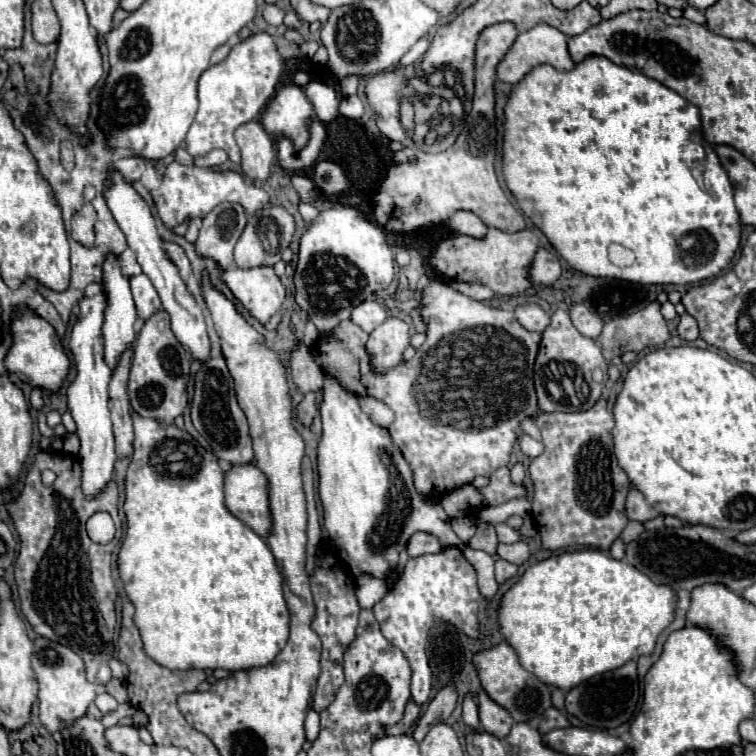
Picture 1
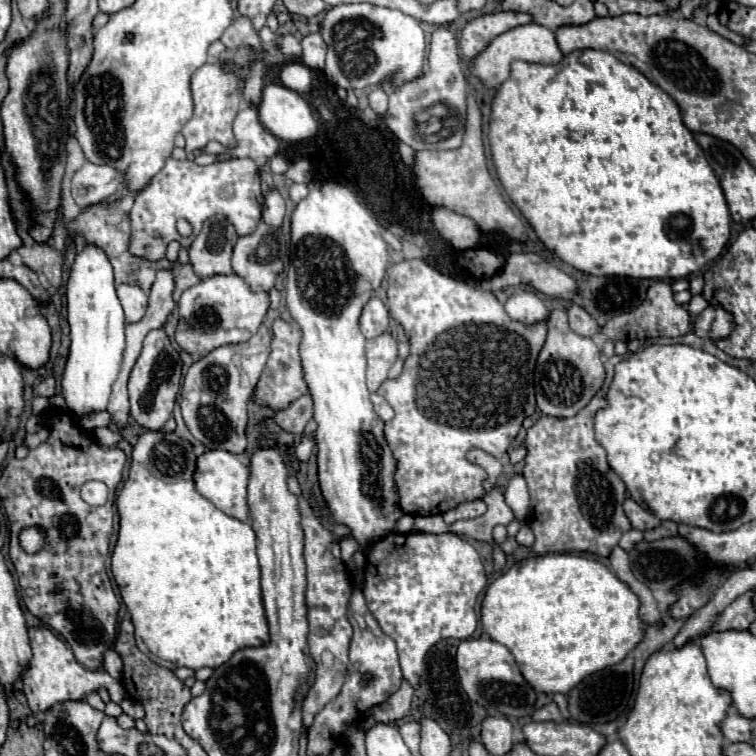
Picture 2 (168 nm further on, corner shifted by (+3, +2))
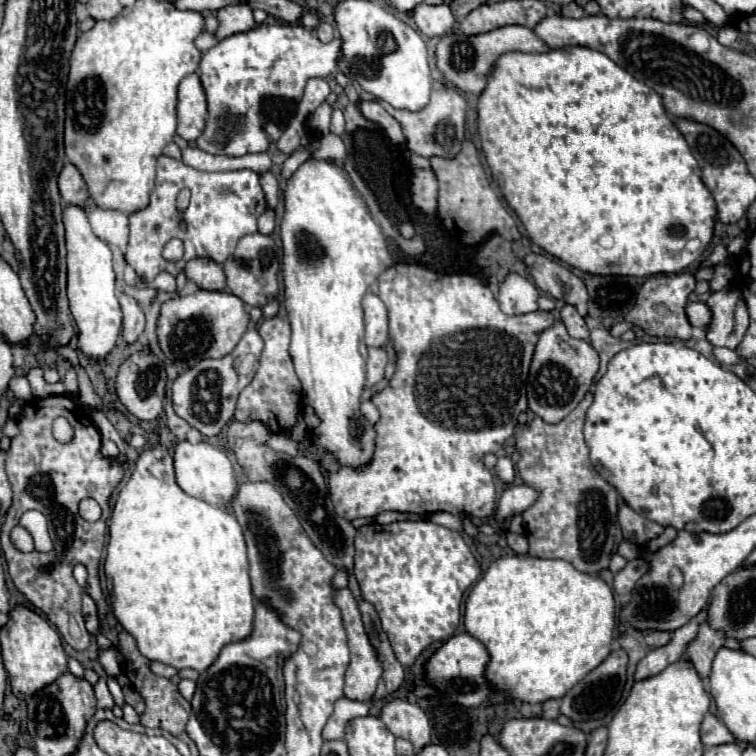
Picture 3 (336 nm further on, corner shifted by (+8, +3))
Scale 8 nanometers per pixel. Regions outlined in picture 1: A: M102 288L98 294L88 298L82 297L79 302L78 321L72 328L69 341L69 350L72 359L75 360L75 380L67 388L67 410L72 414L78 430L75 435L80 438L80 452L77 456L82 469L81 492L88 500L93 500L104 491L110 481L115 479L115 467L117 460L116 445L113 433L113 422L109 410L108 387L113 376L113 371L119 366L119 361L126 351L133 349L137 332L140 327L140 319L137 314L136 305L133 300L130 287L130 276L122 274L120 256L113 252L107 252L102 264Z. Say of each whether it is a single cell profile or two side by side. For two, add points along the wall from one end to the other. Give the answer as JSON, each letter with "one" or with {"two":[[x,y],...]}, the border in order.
{"A":{"two":[[102,290],[105,297],[103,321],[100,326],[102,357],[113,370]]}}

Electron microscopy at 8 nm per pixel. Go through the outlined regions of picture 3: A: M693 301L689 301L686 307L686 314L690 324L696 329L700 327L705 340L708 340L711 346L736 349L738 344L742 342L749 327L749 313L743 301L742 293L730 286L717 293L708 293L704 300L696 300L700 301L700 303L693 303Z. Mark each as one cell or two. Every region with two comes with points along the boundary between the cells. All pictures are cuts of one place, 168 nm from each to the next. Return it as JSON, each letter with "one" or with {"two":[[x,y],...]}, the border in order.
{"A":{"two":[[704,300],[710,311],[710,317],[703,332]]}}

